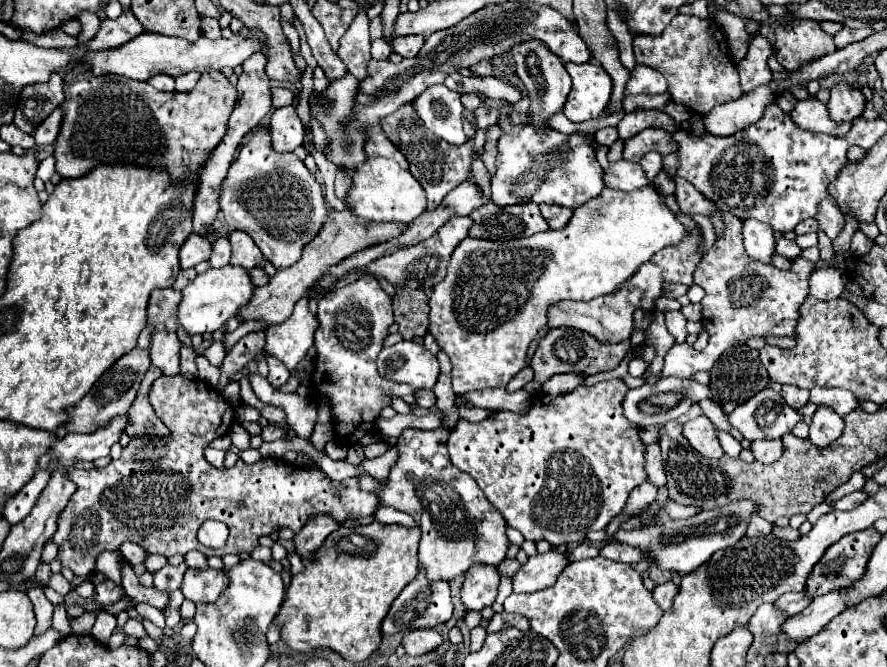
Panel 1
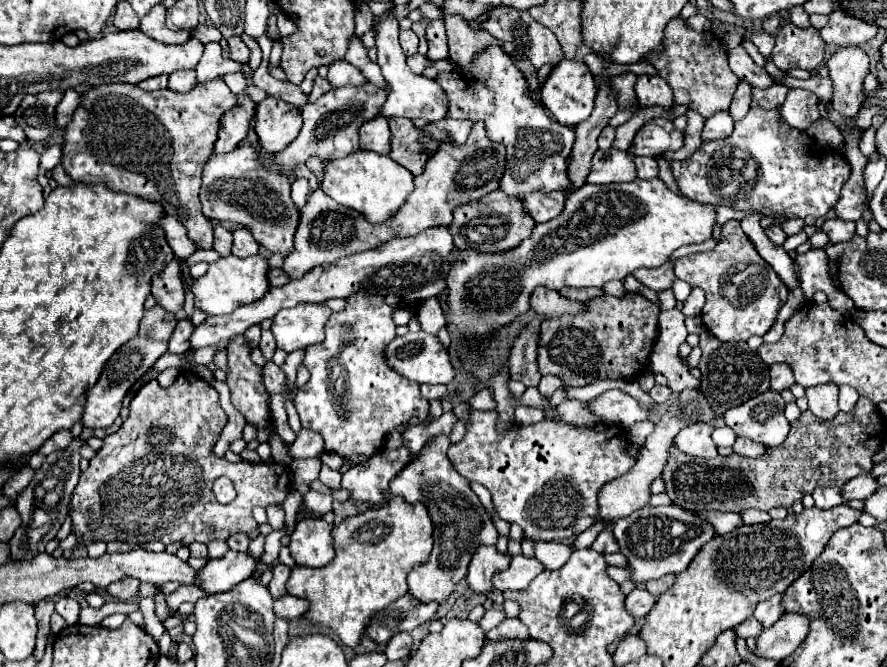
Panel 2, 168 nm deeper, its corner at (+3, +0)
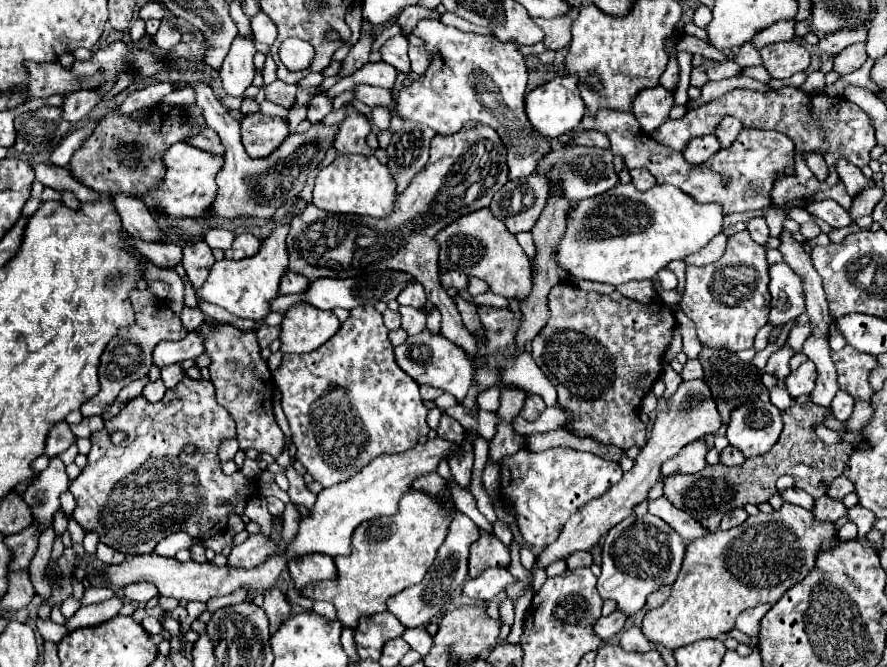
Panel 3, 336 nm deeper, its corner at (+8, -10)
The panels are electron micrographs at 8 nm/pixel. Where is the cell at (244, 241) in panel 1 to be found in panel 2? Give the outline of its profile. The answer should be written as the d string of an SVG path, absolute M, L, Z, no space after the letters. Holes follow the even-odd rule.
M236 228L234 230L234 246L232 246L232 254L238 258L246 258L246 256L254 256L258 254L258 242L254 240L252 232L246 228Z

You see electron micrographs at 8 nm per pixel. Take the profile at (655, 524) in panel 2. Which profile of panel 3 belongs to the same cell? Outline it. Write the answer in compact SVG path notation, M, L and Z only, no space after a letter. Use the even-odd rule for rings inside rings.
M631 514L629 518L625 518L625 522L613 526L605 536L601 564L603 572L597 582L601 598L615 600L617 612L633 616L645 606L645 600L651 592L677 580L685 548L687 546L683 538L661 518L655 518L651 514Z

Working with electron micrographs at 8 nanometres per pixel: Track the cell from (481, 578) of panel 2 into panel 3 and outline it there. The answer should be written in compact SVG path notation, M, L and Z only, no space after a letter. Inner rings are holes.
M479 530L479 540L471 546L471 556L469 556L469 576L475 578L479 576L485 568L499 566L507 568L511 558L509 558L509 548L495 536L485 530Z

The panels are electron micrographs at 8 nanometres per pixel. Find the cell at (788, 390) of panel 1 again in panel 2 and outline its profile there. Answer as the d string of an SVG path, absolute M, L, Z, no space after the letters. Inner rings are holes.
M774 364L770 368L770 376L772 376L772 384L770 390L774 392L782 392L782 390L790 390L794 386L794 376L792 370L786 364Z

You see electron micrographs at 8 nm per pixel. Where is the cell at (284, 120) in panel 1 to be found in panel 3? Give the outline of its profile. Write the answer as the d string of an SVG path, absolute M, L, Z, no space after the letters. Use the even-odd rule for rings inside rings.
M261 112L247 114L241 122L241 142L251 158L265 158L271 154L289 134L289 126L283 118L271 118Z

